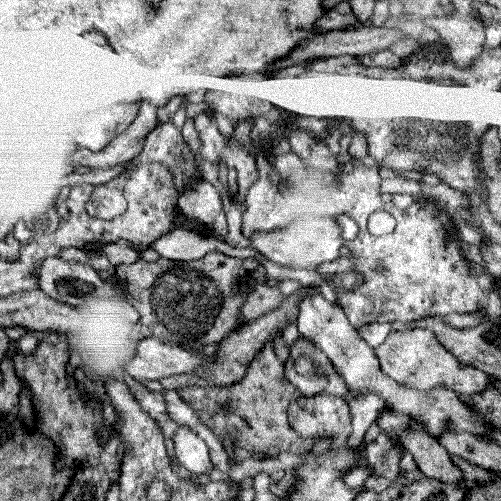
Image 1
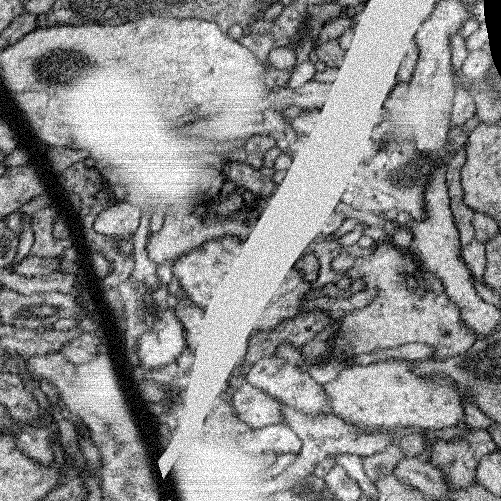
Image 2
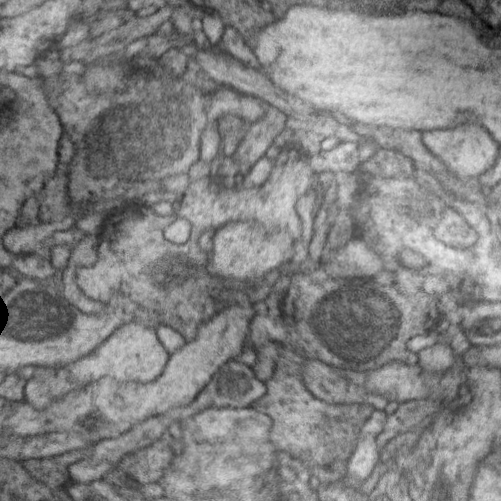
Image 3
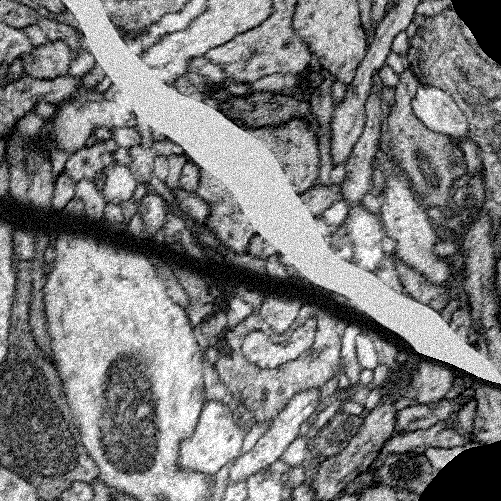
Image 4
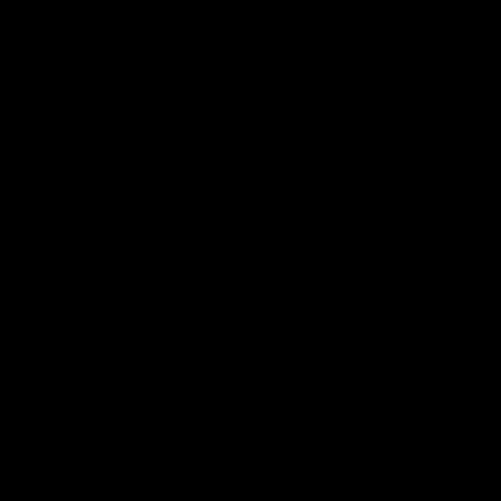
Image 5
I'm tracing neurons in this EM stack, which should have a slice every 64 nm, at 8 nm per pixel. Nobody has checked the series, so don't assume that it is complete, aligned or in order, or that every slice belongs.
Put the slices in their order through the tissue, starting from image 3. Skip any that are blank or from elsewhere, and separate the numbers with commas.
3, 1, 2, 4

